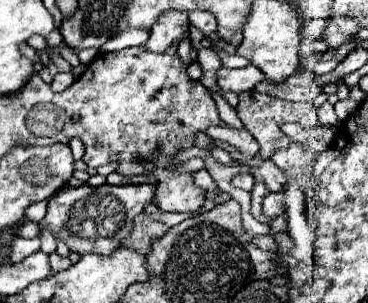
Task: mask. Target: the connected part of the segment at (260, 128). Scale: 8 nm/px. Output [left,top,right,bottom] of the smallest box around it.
[238,91,308,159]

